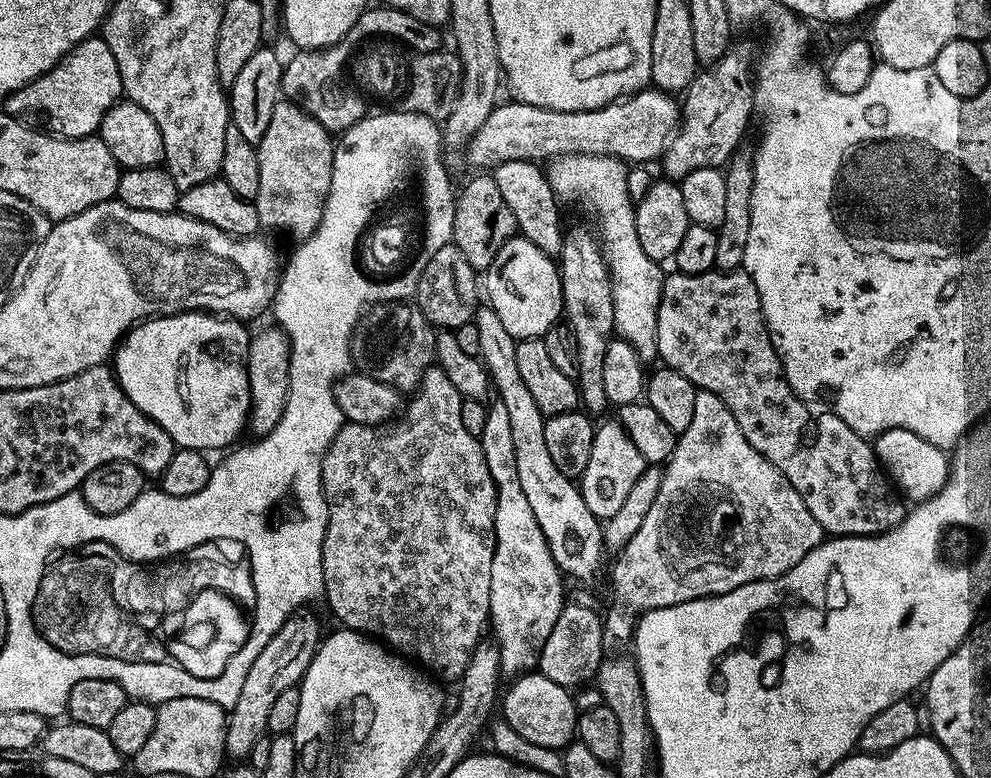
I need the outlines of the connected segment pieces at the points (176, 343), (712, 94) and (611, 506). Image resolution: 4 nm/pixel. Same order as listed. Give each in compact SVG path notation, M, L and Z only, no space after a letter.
M207 312L151 317L137 324L120 341L114 353L116 381L142 414L158 422L158 426L170 434L177 449L227 449L237 443L236 435L246 428L246 405L249 403L246 357L250 340L247 335L244 337L244 328L241 321Z
M733 47L721 60L715 60L703 70L697 71L692 85L682 100L682 119L668 141L662 157L663 175L677 182L686 174L703 168L720 168L727 165L732 155L741 147L740 139L748 128L748 119L754 116L754 64L748 61L748 52L744 48Z
M605 419L594 434L594 442L590 446L590 462L586 462L586 470L581 474L578 487L586 506L590 506L590 514L603 522L609 520L618 510L622 510L622 502L626 502L626 494L634 487L634 482L643 474L646 461L638 454L638 446L628 436L628 431L620 424L619 419Z

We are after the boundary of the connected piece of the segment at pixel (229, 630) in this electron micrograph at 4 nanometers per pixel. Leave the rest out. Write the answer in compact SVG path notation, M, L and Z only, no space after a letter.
M214 589L200 591L185 611L190 617L182 638L169 641L169 657L192 677L215 680L228 665L232 656L239 655L244 639L248 637L249 623L241 617L241 607L229 596Z

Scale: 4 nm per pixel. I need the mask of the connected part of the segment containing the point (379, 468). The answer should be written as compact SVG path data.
M438 366L428 368L426 374L420 380L419 388L411 393L410 399L412 399L412 401L410 401L409 404L407 401L402 415L391 426L377 426L371 428L365 424L345 423L344 427L340 428L338 434L332 439L332 444L328 447L327 454L324 455L322 470L320 471L320 485L324 488L324 501L328 507L328 525L326 526L324 545L322 546L322 570L324 571L323 599L325 601L328 600L329 610L341 620L339 623L343 625L343 627L350 628L353 632L362 632L365 636L370 636L377 641L383 642L387 647L391 648L393 652L407 658L409 661L415 662L421 669L427 670L433 677L439 678L441 681L444 679L456 682L463 676L466 666L472 657L472 651L475 650L477 644L481 643L483 636L480 635L486 632L486 625L490 620L488 614L490 610L490 566L494 562L494 550L496 549L496 534L494 532L496 487L494 486L494 478L490 478L490 466L486 466L486 458L482 454L482 446L480 445L479 439L470 435L470 433L466 431L466 426L462 426L462 397L460 392L454 390L454 382L450 382L450 378L446 378L446 374L443 370Z

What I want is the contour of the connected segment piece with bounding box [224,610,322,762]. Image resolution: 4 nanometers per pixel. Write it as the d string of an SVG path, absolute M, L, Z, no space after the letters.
M300 610L273 634L266 646L262 646L262 654L254 658L254 666L250 666L250 674L246 674L246 683L238 693L238 702L234 702L234 706L227 713L224 750L233 761L244 762L251 757L254 742L258 742L258 738L268 732L268 719L274 701L284 691L297 687L303 680L321 639L319 622L308 610Z

